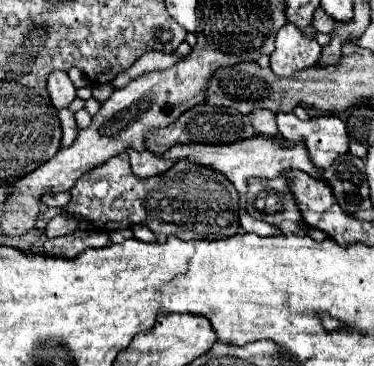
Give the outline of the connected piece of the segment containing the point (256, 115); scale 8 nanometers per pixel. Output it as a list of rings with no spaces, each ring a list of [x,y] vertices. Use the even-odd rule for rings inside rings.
[[[254,110],[254,112],[250,112],[250,122],[254,124],[254,130],[258,134],[278,134],[276,120],[274,120],[274,112]]]

